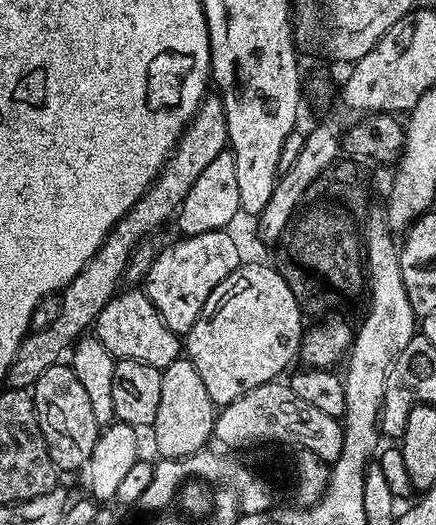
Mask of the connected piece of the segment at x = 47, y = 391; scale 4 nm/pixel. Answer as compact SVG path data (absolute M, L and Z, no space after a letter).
M65 363L47 367L47 371L43 371L43 375L39 375L39 379L31 387L31 392L43 439L58 470L84 470L88 466L91 451L95 451L99 426L91 411L91 402L76 378L75 371Z

